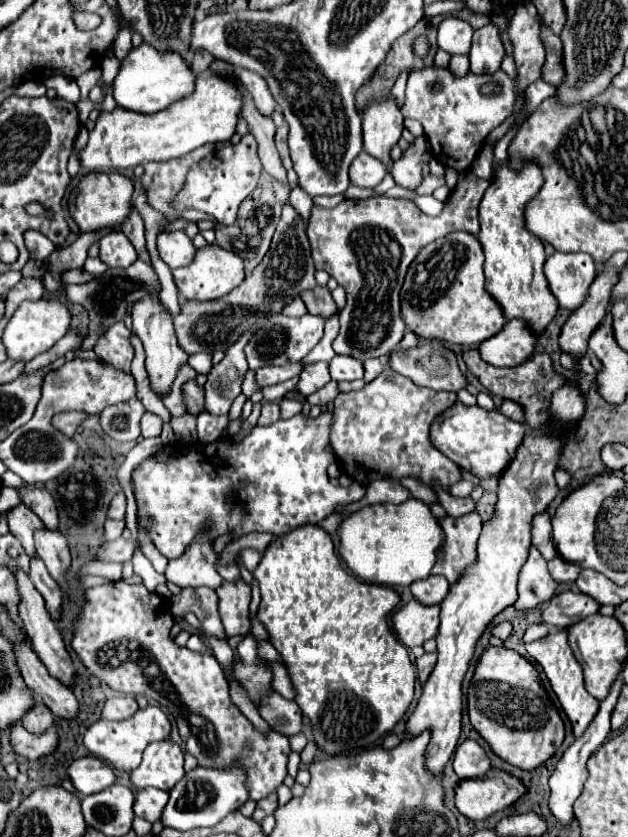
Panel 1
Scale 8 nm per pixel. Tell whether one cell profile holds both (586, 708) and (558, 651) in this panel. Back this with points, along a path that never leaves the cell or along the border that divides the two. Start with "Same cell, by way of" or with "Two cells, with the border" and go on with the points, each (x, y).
Same cell, by way of (572, 704)

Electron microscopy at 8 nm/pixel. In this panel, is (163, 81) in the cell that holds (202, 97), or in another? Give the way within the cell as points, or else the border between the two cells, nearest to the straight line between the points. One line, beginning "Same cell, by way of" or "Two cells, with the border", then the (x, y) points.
Two cells, with the border (117, 106), (141, 114), (160, 112), (172, 106), (175, 102), (191, 96), (196, 90), (198, 76)

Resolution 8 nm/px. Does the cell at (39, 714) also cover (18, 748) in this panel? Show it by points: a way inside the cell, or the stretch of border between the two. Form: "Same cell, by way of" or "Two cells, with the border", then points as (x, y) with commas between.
Two cells, with the border (21, 723), (29, 732), (31, 732), (31, 734), (43, 734), (43, 732), (47, 730), (47, 728), (54, 726)

